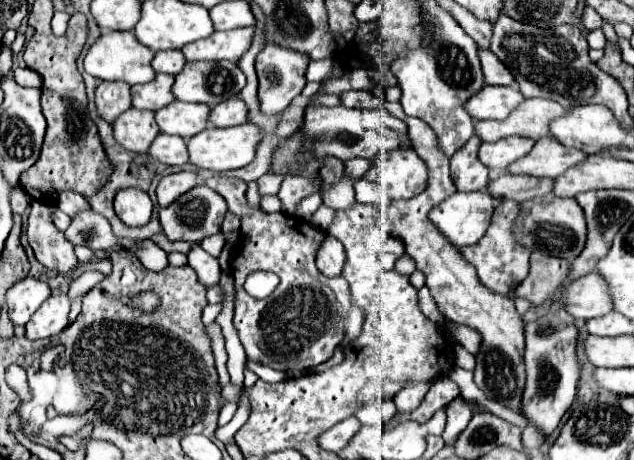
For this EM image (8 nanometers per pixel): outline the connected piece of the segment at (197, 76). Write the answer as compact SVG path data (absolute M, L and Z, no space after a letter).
M228 60L186 62L184 70L176 76L172 94L174 94L174 98L178 98L182 102L202 102L212 108L212 106L236 96L244 88L244 84L246 84L246 78L236 62L228 62Z

